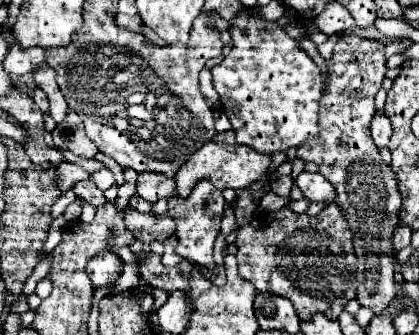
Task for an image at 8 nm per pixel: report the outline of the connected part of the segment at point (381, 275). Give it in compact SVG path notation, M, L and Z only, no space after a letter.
M343 34L336 43L332 60L328 62L328 92L322 98L318 120L322 130L298 148L298 156L304 162L318 164L320 174L336 188L342 214L354 232L354 248L358 256L356 300L360 306L370 308L376 316L382 314L396 298L392 234L398 224L398 208L402 202L396 188L396 176L390 166L382 162L370 136L370 122L376 114L374 96L385 78L386 62L381 42Z

